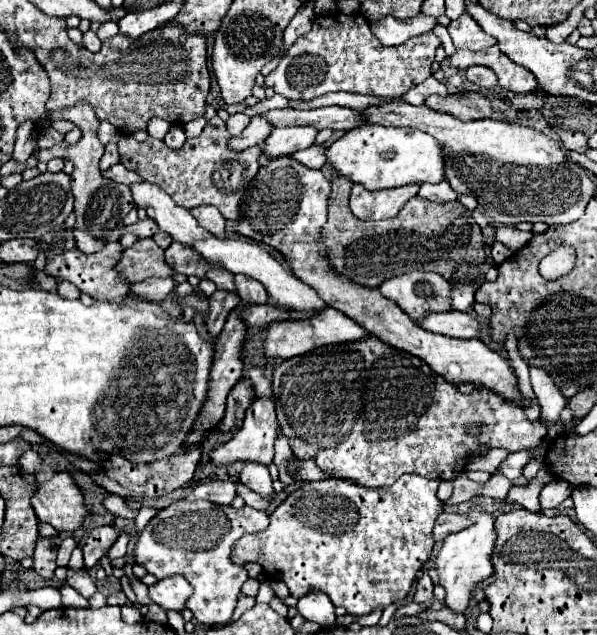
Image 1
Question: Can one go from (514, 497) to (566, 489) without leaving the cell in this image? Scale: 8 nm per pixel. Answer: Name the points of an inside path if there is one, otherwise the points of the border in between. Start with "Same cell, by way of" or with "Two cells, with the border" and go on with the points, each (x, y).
Two cells, with the border (541, 509), (541, 504), (539, 501), (540, 492), (542, 491), (542, 488), (544, 488), (546, 484), (549, 484), (553, 479), (555, 479), (555, 477)

